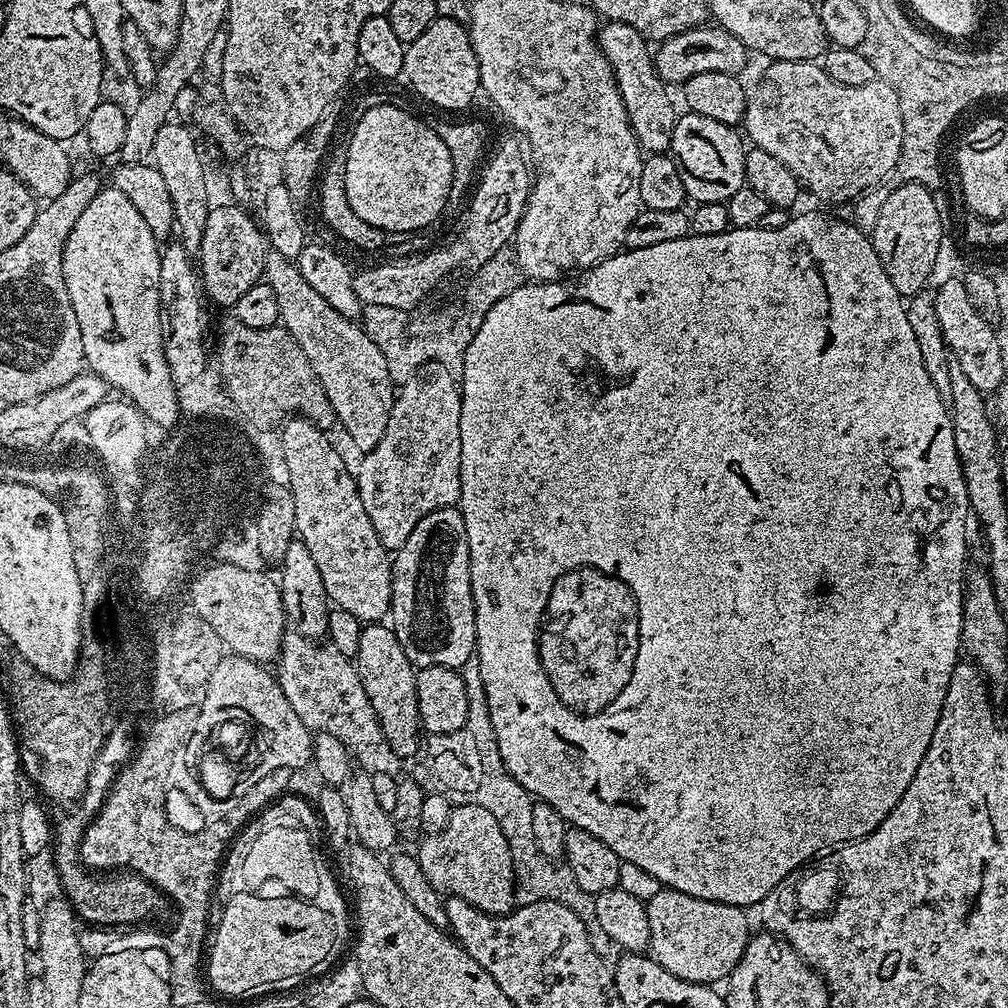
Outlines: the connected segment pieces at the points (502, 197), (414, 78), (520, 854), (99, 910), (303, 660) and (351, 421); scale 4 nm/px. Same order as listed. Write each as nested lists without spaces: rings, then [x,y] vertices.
[[[510,136],[510,139],[499,146],[496,154],[487,159],[465,207],[465,210],[467,210],[462,218],[460,228],[450,244],[448,256],[442,250],[438,251],[437,254],[428,250],[424,253],[409,255],[408,260],[400,264],[380,264],[360,273],[357,271],[353,275],[353,288],[355,288],[355,292],[363,305],[374,304],[390,306],[392,309],[402,309],[407,312],[413,311],[412,308],[423,300],[424,295],[432,291],[445,278],[445,271],[448,267],[454,270],[466,270],[467,273],[471,274],[485,265],[494,254],[505,249],[507,245],[505,243],[507,241],[509,243],[515,237],[517,224],[521,220],[521,215],[528,202],[532,181],[532,172],[529,163],[522,155],[521,143],[518,140],[516,142],[514,139],[516,138]]]
[[[441,16],[414,43],[404,49],[404,71],[412,88],[424,100],[440,108],[464,108],[481,91],[478,58],[461,21]]]
[[[474,654],[466,661],[462,675],[466,682],[466,706],[468,707],[466,722],[458,730],[429,739],[426,744],[432,772],[436,775],[437,782],[441,784],[437,785],[449,793],[457,792],[465,801],[482,805],[486,810],[490,810],[490,814],[494,814],[494,818],[498,818],[498,826],[502,826],[502,834],[506,834],[506,842],[510,846],[510,858],[514,862],[517,905],[558,902],[566,906],[566,910],[574,910],[574,914],[582,918],[594,950],[599,956],[607,957],[608,951],[613,951],[614,945],[610,934],[606,934],[606,930],[602,930],[602,925],[598,922],[598,914],[594,911],[596,897],[582,890],[582,886],[578,886],[578,881],[574,878],[574,874],[570,874],[568,867],[546,858],[546,854],[538,850],[530,823],[533,797],[528,795],[528,791],[514,777],[509,776],[507,768],[503,766],[492,768],[492,756],[493,760],[499,757],[500,751],[496,745],[494,722],[490,718],[490,706],[482,682],[479,656]]]
[[[60,860],[55,866],[61,887],[81,921],[98,926],[128,926],[150,917],[158,920],[171,915],[172,904],[160,889],[135,873],[118,872],[108,874],[105,880],[89,872],[83,860]]]
[[[290,630],[284,635],[283,646],[280,648],[276,666],[278,666],[276,677],[279,688],[286,695],[290,706],[293,707],[294,714],[302,719],[309,731],[332,734],[334,738],[338,738],[350,748],[355,748],[355,746],[374,748],[383,741],[380,719],[374,714],[374,706],[366,698],[365,687],[362,686],[356,667],[349,657],[339,653],[337,647],[327,642],[318,643]]]
[[[271,250],[265,253],[263,277],[274,290],[281,325],[302,347],[323,386],[335,419],[339,420],[359,453],[373,449],[385,433],[396,393],[381,350],[359,323],[340,315],[310,287],[297,265],[284,255]]]

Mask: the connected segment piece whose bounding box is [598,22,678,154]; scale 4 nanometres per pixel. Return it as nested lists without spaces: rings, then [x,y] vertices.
[[[622,22],[605,23],[599,29],[598,39],[600,49],[604,51],[612,73],[616,76],[616,85],[620,87],[620,97],[626,106],[628,121],[632,123],[632,134],[636,137],[637,144],[648,154],[667,153],[672,147],[678,111],[676,112],[676,104],[668,93],[669,85],[656,72],[654,52],[649,41],[638,34],[634,26],[626,26]]]

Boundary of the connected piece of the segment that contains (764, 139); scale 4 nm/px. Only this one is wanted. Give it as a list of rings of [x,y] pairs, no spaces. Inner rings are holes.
[[[773,60],[767,65],[769,68],[765,70],[764,77],[760,80],[760,85],[753,91],[748,98],[748,105],[744,111],[742,121],[743,131],[748,131],[747,139],[753,145],[762,150],[766,150],[766,154],[774,154],[774,158],[786,162],[786,166],[794,173],[796,179],[801,185],[806,186],[820,200],[829,200],[832,204],[844,204],[855,201],[857,197],[864,192],[865,189],[871,189],[873,186],[879,185],[881,181],[889,177],[895,168],[895,164],[900,157],[900,147],[902,146],[902,110],[898,106],[898,94],[893,88],[888,87],[888,83],[882,79],[875,79],[866,82],[866,86],[842,86],[838,82],[834,82],[830,78],[830,74],[824,72],[823,67],[819,63],[811,60]]]

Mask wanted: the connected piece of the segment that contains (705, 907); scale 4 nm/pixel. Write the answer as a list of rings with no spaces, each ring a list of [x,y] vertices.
[[[661,887],[646,901],[650,918],[651,955],[670,974],[695,984],[715,985],[731,976],[748,945],[748,916],[738,904],[694,898],[673,888]]]

